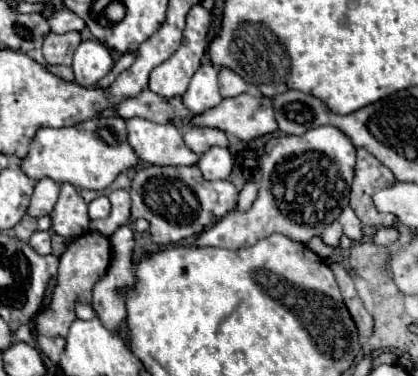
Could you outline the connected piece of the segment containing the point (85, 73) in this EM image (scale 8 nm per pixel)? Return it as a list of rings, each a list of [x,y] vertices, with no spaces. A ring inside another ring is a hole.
[[[81,41],[73,59],[73,73],[79,85],[91,87],[103,79],[113,67],[113,59],[109,49],[101,41]]]

